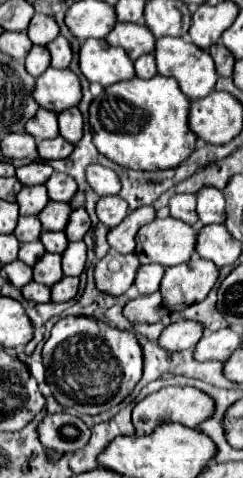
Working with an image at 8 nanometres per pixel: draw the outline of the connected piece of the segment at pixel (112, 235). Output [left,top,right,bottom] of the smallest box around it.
[108,206,156,254]

